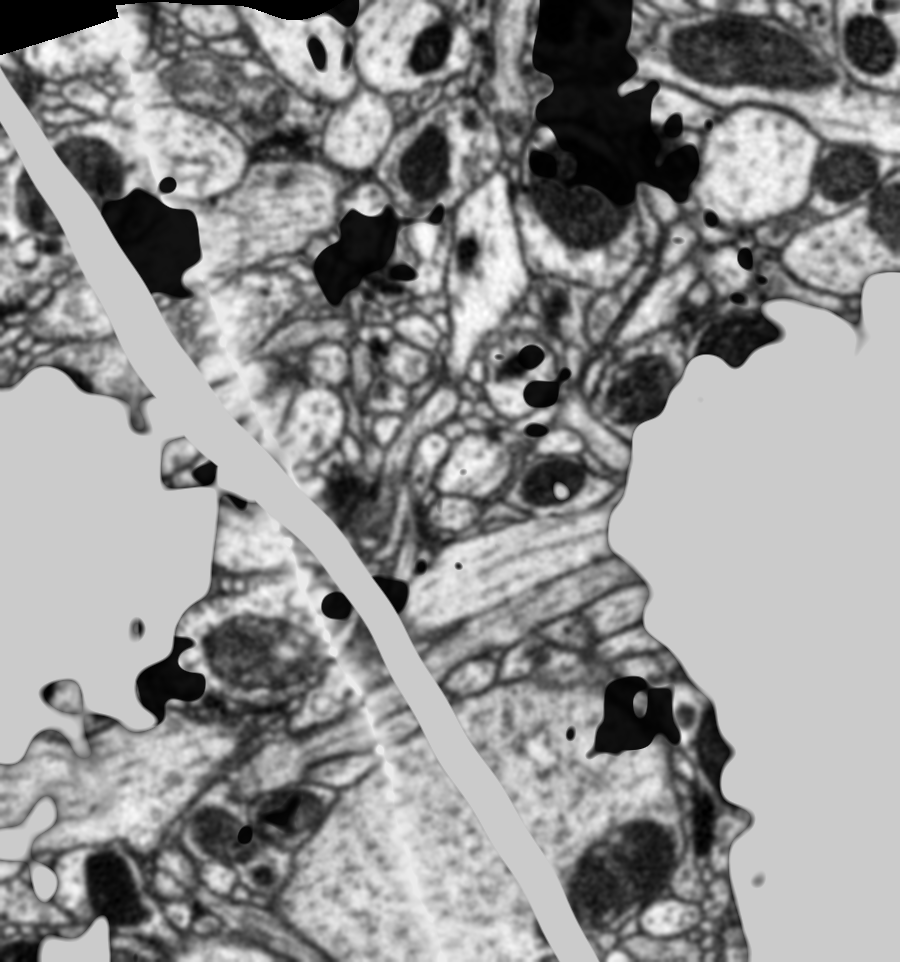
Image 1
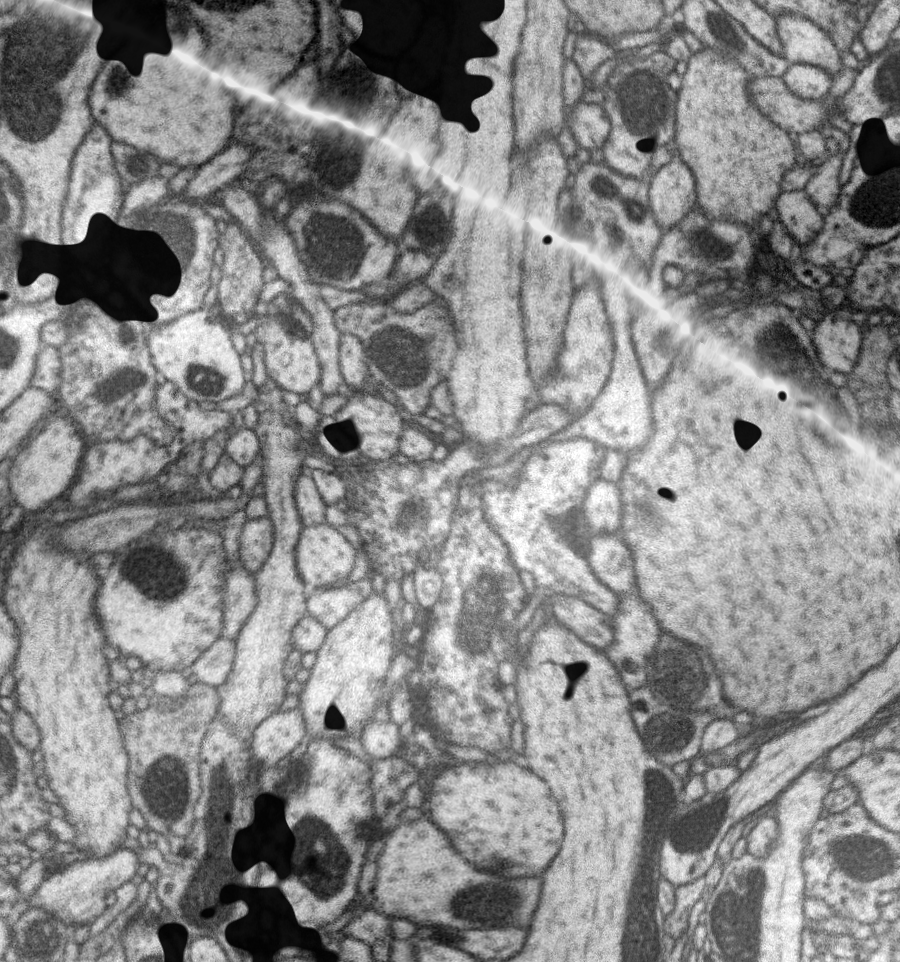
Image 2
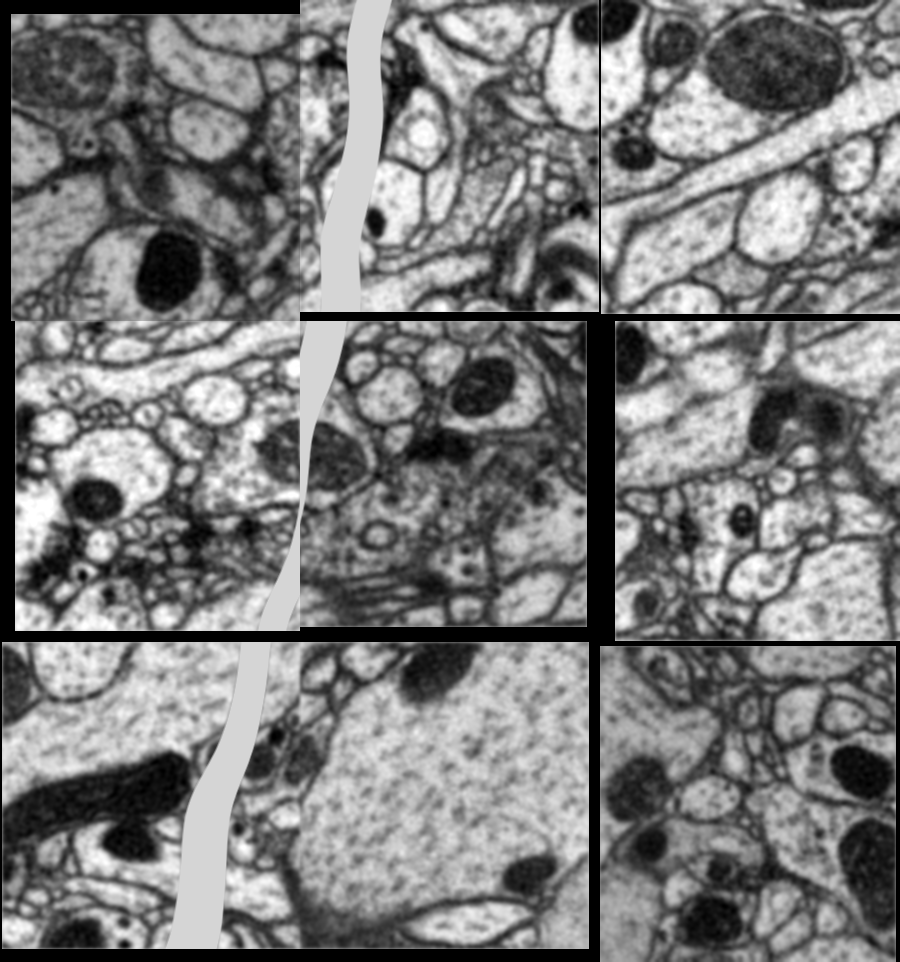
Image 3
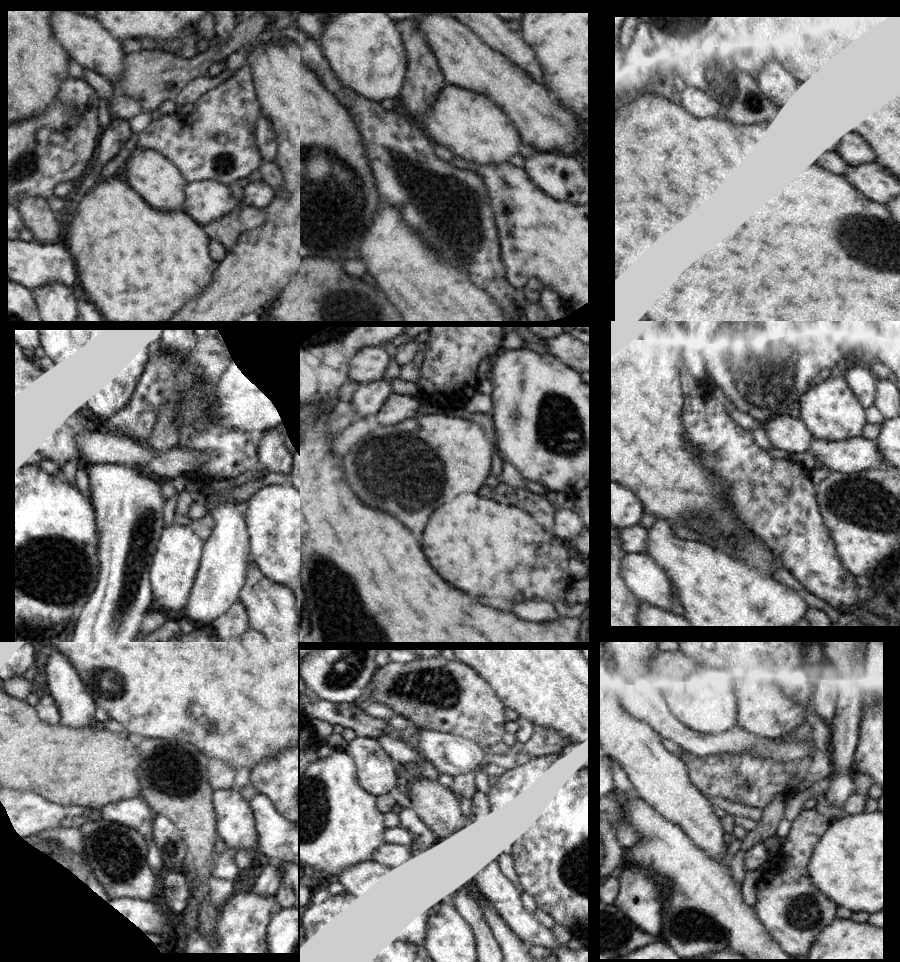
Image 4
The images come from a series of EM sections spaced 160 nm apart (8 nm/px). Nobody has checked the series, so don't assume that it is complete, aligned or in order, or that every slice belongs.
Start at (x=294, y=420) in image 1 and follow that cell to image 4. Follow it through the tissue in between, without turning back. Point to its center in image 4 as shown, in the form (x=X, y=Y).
(x=448, y=941)

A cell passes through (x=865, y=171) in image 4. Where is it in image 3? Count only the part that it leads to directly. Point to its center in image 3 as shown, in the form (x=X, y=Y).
(x=367, y=657)

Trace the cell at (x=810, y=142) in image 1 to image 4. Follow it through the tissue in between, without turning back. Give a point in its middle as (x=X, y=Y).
(x=866, y=861)

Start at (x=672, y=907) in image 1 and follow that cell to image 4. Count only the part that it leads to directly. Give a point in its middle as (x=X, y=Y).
(x=235, y=827)

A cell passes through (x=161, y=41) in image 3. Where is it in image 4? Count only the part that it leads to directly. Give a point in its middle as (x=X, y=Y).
(x=220, y=576)

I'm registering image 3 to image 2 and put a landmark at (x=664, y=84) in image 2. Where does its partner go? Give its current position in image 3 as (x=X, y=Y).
(x=862, y=517)

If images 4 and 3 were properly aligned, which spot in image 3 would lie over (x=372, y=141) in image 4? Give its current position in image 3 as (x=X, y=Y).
(x=773, y=349)

